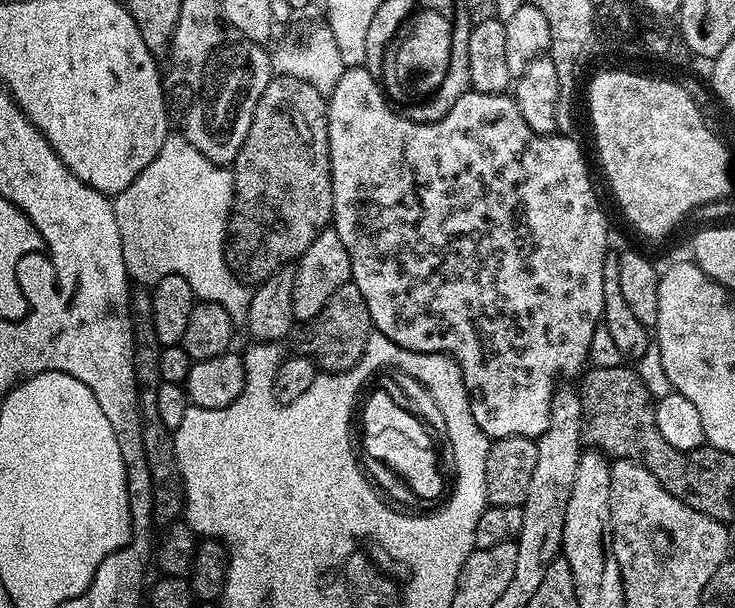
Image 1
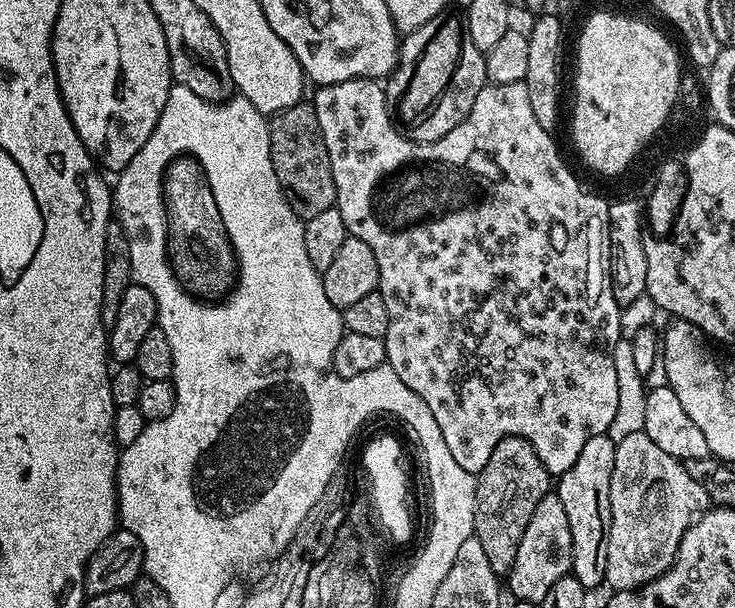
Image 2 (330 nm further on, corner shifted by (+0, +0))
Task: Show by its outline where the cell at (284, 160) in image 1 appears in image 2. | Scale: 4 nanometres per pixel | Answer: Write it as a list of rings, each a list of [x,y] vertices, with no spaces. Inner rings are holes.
[[[301,102],[282,109],[271,117],[268,129],[274,174],[278,174],[284,197],[301,220],[309,220],[314,218],[314,214],[333,208],[336,203],[334,174],[330,170],[330,154],[326,154],[326,142],[318,126],[315,103]]]

